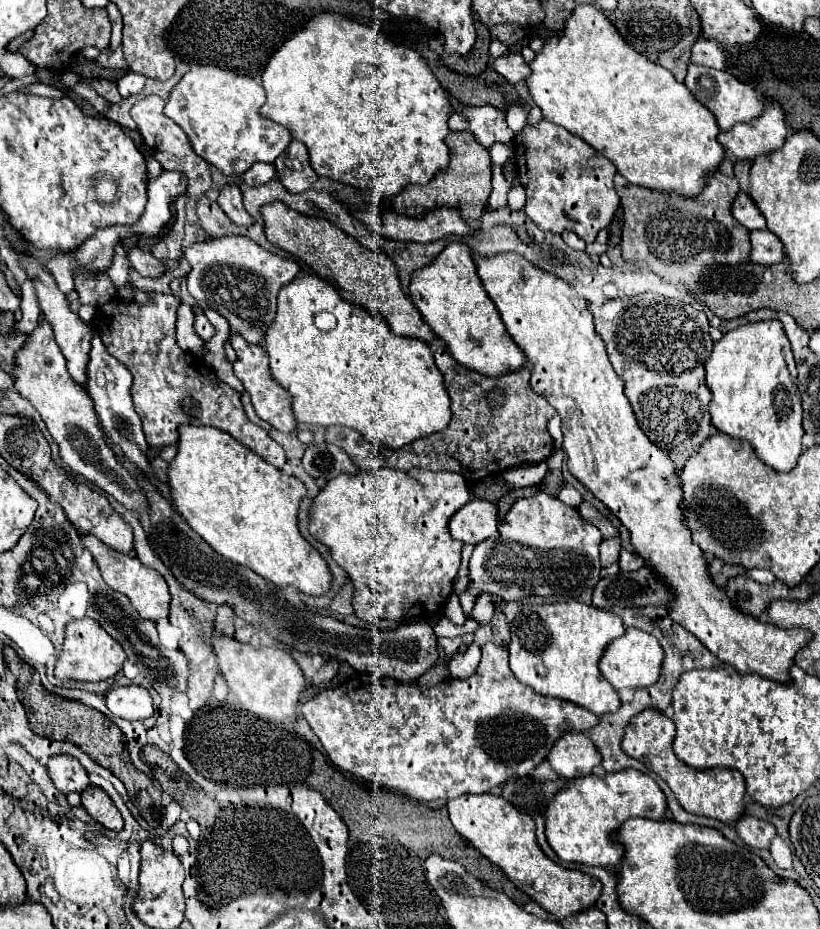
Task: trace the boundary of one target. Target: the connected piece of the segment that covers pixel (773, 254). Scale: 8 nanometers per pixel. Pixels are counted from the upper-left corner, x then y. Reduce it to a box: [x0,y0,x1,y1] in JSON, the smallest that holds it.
[750,231,786,265]

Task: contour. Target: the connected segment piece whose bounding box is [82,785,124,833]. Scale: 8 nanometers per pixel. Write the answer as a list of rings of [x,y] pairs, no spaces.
[[[90,785],[82,793],[82,807],[90,813],[92,819],[96,819],[100,825],[104,825],[116,833],[124,827],[124,819],[122,819],[120,811],[116,809],[116,805],[112,803],[112,799],[108,797],[106,791],[102,791],[96,785]]]

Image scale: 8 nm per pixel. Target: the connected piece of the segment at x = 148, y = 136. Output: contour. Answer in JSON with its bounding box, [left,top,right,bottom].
[130,95,212,199]

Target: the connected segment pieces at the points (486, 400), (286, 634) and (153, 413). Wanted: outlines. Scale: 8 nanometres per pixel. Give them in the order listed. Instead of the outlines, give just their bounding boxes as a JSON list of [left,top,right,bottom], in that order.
[[326,347,556,485],[140,477,438,683],[93,293,286,469]]

